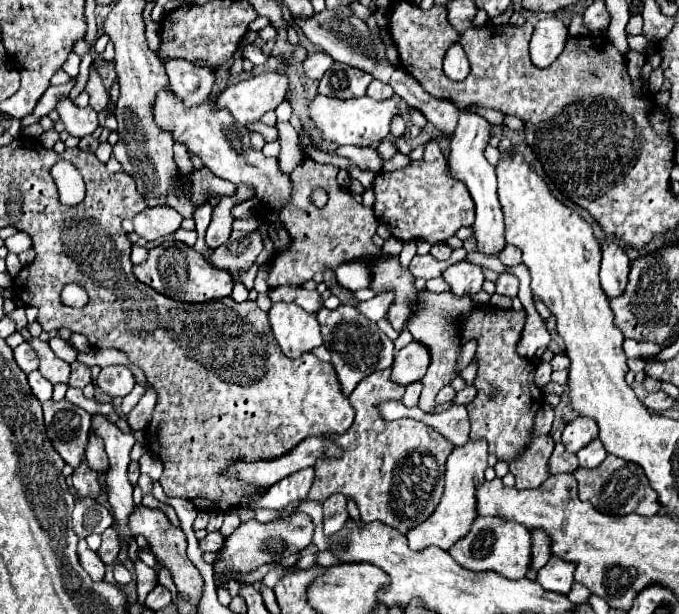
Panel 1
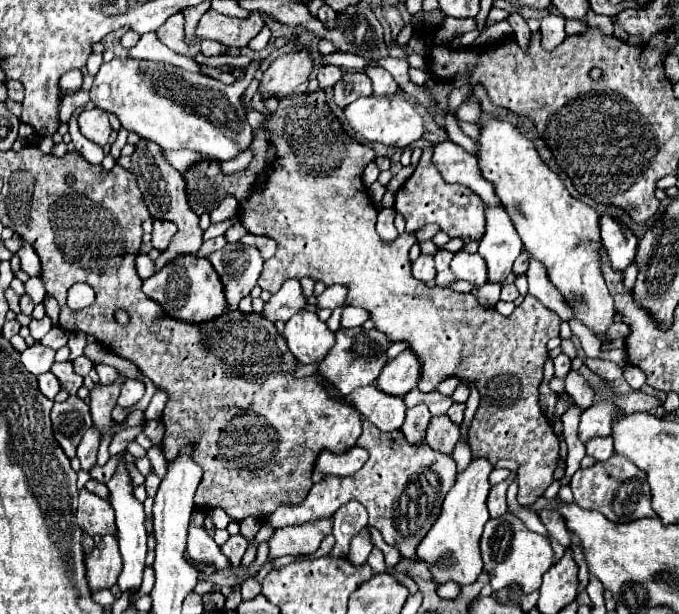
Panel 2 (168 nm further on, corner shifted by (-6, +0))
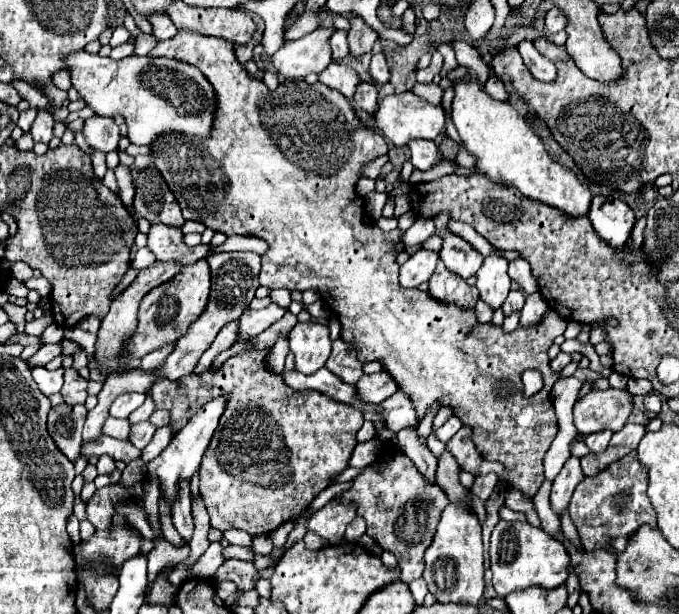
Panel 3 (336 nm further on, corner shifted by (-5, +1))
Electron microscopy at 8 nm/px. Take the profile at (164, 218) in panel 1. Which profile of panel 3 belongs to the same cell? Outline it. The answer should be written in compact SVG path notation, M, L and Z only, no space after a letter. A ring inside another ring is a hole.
M154 224L148 232L148 248L160 262L176 262L188 266L198 258L206 258L210 246L188 247L180 229L164 224Z

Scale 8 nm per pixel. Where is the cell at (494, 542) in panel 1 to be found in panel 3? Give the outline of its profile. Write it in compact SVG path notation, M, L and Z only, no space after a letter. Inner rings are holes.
M500 520L490 538L490 566L494 572L492 584L500 598L514 590L526 590L540 586L546 590L558 588L568 580L570 556L558 540L554 540L542 528L534 528L528 522L504 522Z

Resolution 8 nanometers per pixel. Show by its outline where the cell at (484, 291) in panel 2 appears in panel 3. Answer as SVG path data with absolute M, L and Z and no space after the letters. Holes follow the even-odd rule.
M482 300L476 302L476 306L474 306L474 314L476 314L476 322L478 322L478 324L488 324L488 322L492 320L490 306L484 306Z

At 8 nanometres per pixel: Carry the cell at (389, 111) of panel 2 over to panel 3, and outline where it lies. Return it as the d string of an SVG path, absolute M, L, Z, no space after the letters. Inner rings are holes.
M412 92L386 96L380 102L380 106L376 108L374 118L376 118L376 126L378 126L380 134L396 146L406 146L406 142L416 140L416 138L436 140L440 134L444 134L444 108L432 106L424 98L418 98Z

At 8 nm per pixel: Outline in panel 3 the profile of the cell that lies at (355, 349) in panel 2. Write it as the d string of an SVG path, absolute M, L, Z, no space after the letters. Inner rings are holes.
M340 338L332 342L332 354L326 362L326 368L346 384L356 384L362 376L362 364L356 360L356 350Z

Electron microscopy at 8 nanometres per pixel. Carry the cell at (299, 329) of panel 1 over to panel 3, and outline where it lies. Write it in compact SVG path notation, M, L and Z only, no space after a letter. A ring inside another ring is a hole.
M298 322L290 332L290 350L294 352L296 370L302 374L314 374L330 356L328 328L318 322Z

